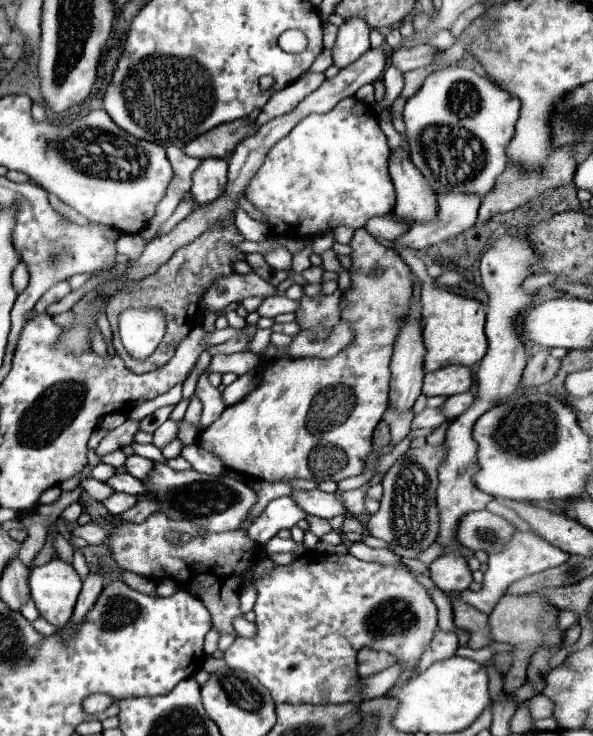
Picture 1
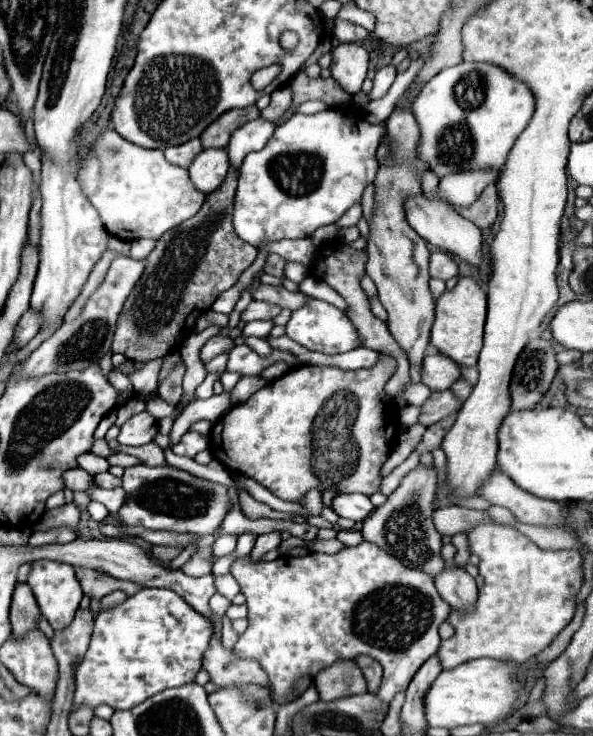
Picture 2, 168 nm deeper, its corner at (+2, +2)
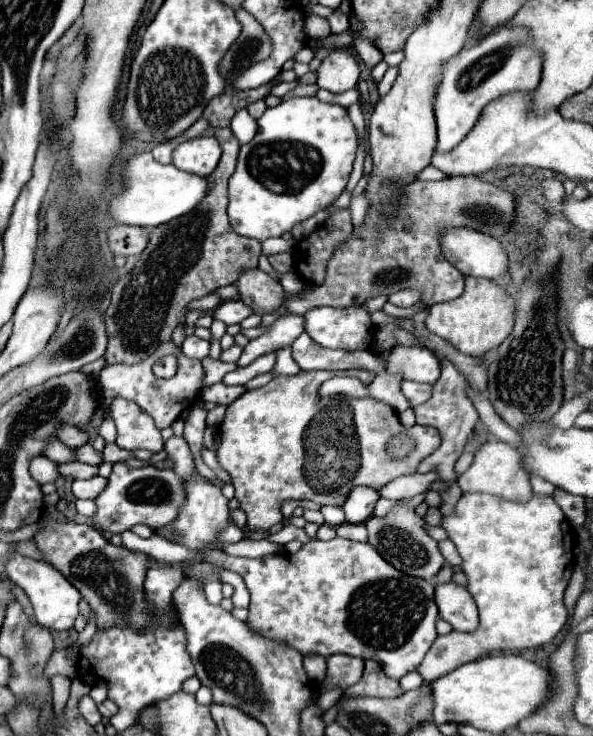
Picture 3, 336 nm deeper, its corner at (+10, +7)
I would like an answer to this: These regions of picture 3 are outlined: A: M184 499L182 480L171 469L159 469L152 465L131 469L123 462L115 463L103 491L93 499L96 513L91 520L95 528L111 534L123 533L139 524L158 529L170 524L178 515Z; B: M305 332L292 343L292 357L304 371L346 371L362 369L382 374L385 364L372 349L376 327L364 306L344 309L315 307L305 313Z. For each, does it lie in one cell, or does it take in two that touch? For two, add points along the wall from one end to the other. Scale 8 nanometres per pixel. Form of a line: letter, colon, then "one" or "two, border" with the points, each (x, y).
A: one
B: two, border (304, 332), (321, 346), (328, 348), (348, 350), (371, 349)

